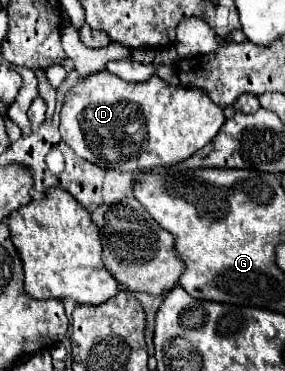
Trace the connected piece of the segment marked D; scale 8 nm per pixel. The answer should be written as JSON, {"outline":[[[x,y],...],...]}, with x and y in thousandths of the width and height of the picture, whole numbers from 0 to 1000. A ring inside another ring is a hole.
{"outline":[[[358,186],[337,202],[295,208],[253,235],[211,294],[211,364],[218,375],[260,402],[260,412],[358,456],[414,456],[428,466],[477,466],[533,450],[611,445],[660,423],[674,423],[695,402],[737,385],[772,342],[786,337],[793,315],[779,288],[744,278],[723,245],[688,235],[611,235],[561,208],[512,224],[442,224],[386,191]]]}

